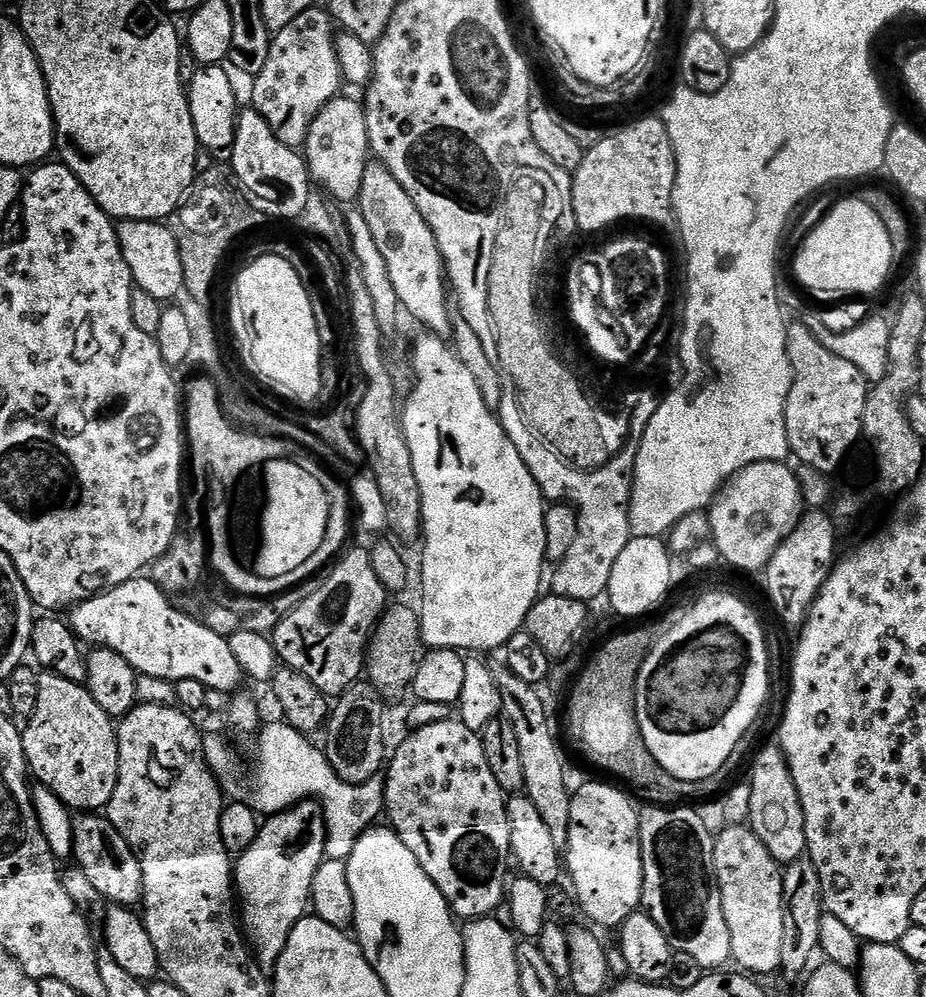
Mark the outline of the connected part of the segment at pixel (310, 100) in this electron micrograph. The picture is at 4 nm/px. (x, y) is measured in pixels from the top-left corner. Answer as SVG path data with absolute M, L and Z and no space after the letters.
M320 6L308 8L302 14L298 14L298 18L294 18L294 22L282 26L282 30L274 33L270 54L266 58L266 66L262 66L262 70L257 72L251 81L253 84L250 104L258 114L262 114L262 118L266 118L270 130L274 130L278 142L297 150L303 149L314 118L318 118L322 109L331 100L336 99L341 91L342 77L336 53L337 35L338 32L334 27L331 15Z

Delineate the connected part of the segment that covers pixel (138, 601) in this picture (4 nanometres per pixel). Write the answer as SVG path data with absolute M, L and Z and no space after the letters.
M133 578L124 584L119 584L116 588L109 588L108 591L100 592L97 596L91 596L90 599L75 605L70 612L70 623L72 631L85 645L109 648L122 654L122 658L126 658L126 662L130 662L130 666L135 668L140 676L169 682L182 678L194 678L194 682L202 682L208 688L222 690L229 694L235 693L243 685L240 683L245 683L246 677L238 666L238 658L234 658L234 650L230 650L227 639L208 629L199 619L195 620L194 617L172 608L171 602L173 601L169 594L152 579Z

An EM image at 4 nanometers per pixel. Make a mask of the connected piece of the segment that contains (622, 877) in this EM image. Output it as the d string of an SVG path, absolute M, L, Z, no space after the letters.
M584 784L575 789L570 806L570 834L566 849L566 872L572 875L576 900L593 920L593 925L619 929L624 920L642 904L642 854L640 853L640 812L624 792L608 784Z

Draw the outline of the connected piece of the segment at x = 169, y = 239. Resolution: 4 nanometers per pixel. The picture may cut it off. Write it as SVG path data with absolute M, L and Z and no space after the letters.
M122 220L116 224L116 233L133 285L146 290L146 294L150 294L150 298L155 300L175 301L172 299L184 292L184 271L182 254L178 250L178 242L171 227L167 223L154 220Z

